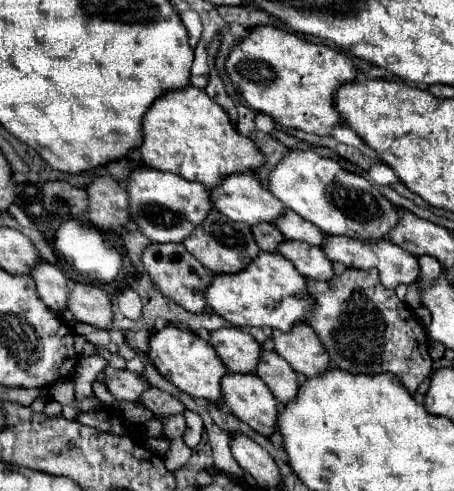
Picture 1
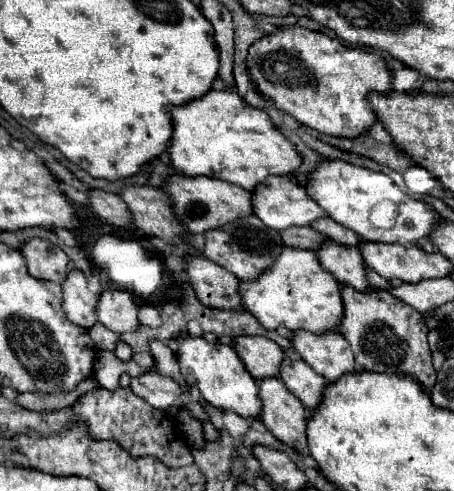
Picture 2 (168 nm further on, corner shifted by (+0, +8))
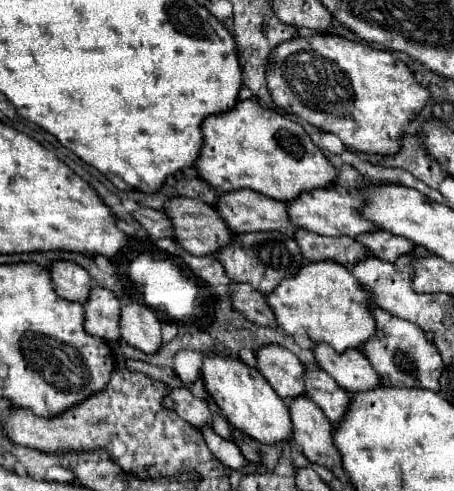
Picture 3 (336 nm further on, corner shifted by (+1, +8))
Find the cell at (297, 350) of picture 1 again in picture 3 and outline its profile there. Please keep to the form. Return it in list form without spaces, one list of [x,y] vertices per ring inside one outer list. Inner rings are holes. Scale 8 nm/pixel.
[[[317,344],[313,352],[317,364],[329,376],[333,376],[349,394],[367,392],[375,386],[381,386],[379,372],[371,366],[371,362],[361,350],[347,350],[339,354],[329,344]]]

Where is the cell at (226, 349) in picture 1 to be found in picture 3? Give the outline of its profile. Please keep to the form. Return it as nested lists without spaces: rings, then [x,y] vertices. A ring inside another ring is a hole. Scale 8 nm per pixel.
[[[263,346],[257,352],[257,370],[273,384],[275,392],[283,400],[295,400],[305,396],[303,374],[305,366],[301,360],[283,346]]]

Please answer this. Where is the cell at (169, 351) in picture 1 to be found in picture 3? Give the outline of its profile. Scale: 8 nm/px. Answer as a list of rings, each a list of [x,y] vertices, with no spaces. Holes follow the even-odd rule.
[[[205,356],[203,360],[203,382],[209,390],[215,404],[221,408],[223,416],[229,420],[233,428],[243,432],[245,436],[261,442],[261,444],[279,444],[289,442],[293,434],[291,414],[287,410],[285,400],[271,388],[271,384],[259,374],[257,368],[247,366],[237,358],[221,358],[221,356]]]

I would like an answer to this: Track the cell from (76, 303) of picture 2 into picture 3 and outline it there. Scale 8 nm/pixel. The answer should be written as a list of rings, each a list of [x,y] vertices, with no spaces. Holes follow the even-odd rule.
[[[95,286],[83,308],[85,308],[85,328],[89,334],[103,338],[105,342],[121,340],[119,332],[121,302],[115,298],[111,290]]]

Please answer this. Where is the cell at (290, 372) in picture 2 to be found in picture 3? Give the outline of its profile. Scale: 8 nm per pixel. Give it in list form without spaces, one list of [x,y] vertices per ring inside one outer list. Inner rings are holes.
[[[307,368],[305,372],[305,388],[307,388],[307,398],[313,400],[325,416],[333,422],[339,424],[351,404],[351,394],[335,384],[327,372],[321,368]]]

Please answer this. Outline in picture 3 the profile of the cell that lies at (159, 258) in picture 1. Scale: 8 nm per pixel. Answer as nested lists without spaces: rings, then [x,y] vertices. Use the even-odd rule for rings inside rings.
[[[231,284],[231,300],[233,306],[251,322],[261,326],[273,326],[275,314],[265,300],[265,294],[255,290],[249,284]]]

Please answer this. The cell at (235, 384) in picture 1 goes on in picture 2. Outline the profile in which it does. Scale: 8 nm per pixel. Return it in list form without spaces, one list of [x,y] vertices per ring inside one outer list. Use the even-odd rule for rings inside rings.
[[[262,378],[258,380],[258,388],[262,400],[262,412],[258,418],[262,420],[266,430],[270,430],[280,442],[286,442],[290,448],[306,448],[306,436],[304,436],[306,418],[308,418],[306,408],[296,400],[296,396],[292,396],[284,388],[284,384],[278,378]]]

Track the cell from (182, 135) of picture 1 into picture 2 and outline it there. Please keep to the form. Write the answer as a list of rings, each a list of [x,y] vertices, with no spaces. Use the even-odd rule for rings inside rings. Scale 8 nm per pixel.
[[[210,90],[192,102],[168,108],[168,112],[172,116],[168,156],[180,174],[212,176],[252,190],[268,174],[292,174],[300,166],[300,154],[272,126],[266,112],[246,106],[236,90]]]

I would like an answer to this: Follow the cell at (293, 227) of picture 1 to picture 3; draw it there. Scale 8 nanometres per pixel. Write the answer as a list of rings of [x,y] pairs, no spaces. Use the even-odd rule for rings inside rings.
[[[385,230],[373,232],[373,234],[363,234],[357,240],[363,242],[371,250],[373,256],[377,256],[381,260],[389,260],[389,262],[395,262],[399,256],[411,254],[415,250],[415,244],[411,244],[409,238],[395,236]]]

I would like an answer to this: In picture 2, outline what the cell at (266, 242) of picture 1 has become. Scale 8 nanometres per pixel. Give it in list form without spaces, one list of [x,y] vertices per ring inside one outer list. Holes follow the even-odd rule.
[[[290,226],[288,230],[280,232],[280,238],[284,246],[294,246],[294,248],[306,248],[306,250],[316,250],[316,246],[326,238],[322,234],[316,234],[312,228],[302,228],[302,226]]]

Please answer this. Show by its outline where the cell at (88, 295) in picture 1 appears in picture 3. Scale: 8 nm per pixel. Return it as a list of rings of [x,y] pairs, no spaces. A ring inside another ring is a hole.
[[[131,302],[121,308],[121,338],[145,354],[155,354],[163,346],[161,322],[151,308]]]

